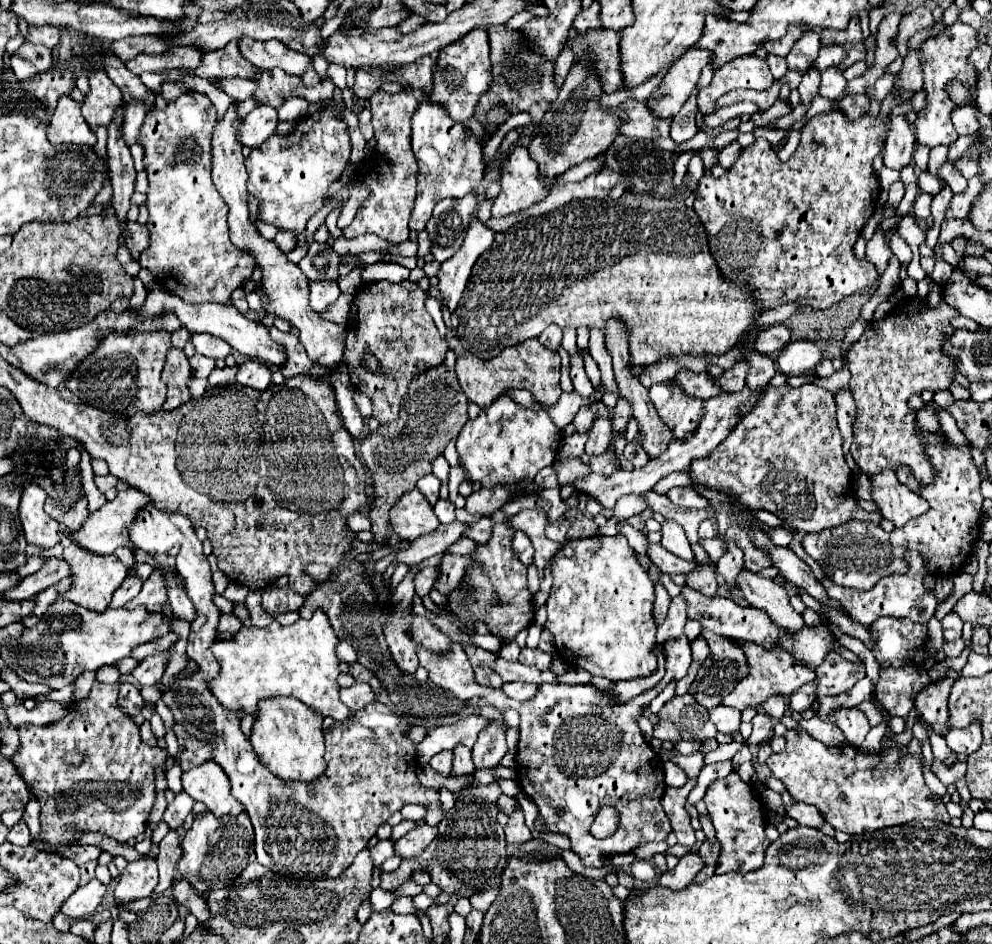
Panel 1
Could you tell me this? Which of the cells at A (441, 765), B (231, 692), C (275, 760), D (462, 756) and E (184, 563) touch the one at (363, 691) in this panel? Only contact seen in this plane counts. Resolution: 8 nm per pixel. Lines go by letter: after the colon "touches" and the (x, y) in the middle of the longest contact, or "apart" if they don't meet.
A: apart
B: touches (343, 702)
C: apart
D: apart
E: touches (365, 705)

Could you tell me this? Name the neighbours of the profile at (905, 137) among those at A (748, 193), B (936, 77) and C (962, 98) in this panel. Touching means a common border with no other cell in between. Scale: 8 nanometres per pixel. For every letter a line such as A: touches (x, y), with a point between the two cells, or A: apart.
A: touches (889, 129)
B: touches (914, 134)
C: apart

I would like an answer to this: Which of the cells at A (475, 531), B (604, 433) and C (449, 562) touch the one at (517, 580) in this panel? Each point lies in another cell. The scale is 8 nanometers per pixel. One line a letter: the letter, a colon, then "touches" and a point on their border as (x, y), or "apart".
A: touches (492, 527)
B: apart
C: touches (463, 575)

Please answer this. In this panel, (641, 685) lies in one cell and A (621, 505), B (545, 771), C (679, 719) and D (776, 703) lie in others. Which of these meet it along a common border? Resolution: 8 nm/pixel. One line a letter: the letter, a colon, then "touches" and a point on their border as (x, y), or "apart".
A: apart
B: touches (638, 694)
C: apart
D: apart

